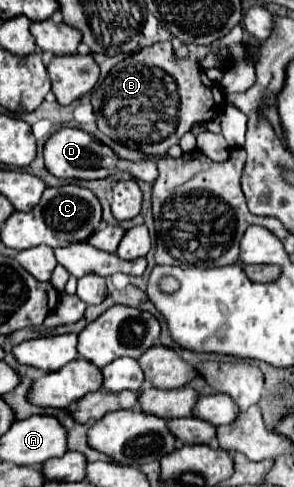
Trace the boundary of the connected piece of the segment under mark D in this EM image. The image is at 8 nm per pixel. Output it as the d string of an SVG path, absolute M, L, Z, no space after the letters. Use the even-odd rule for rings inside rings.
M61 128L45 144L45 166L57 178L79 178L79 180L99 180L119 172L129 172L133 178L143 182L155 182L157 164L151 162L131 162L117 156L107 144L97 140L93 134L87 134L77 128Z

